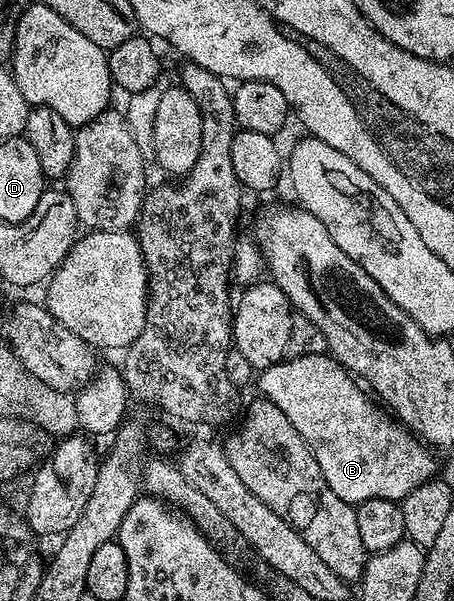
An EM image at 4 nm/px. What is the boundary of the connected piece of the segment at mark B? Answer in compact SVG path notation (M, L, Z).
M329 354L284 358L279 364L261 369L256 376L257 384L262 391L259 393L280 406L288 422L296 426L300 438L304 438L312 450L324 474L324 482L328 482L328 486L332 486L332 494L336 494L336 498L344 498L344 502L355 506L363 504L368 498L401 502L405 496L412 494L412 490L416 490L416 486L428 482L437 473L434 472L438 468L438 460L433 456L435 453L403 423L387 415L373 399L370 401L366 397L367 389Z

